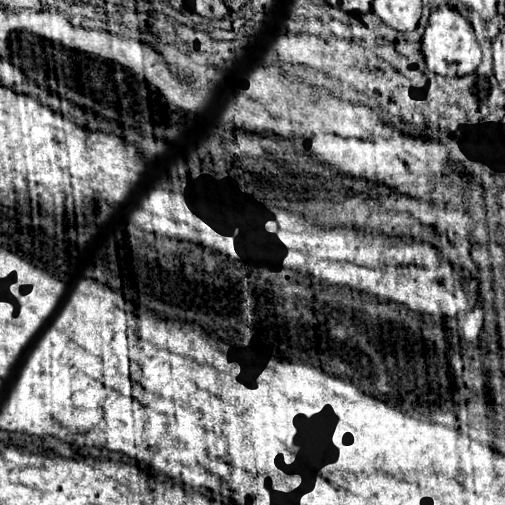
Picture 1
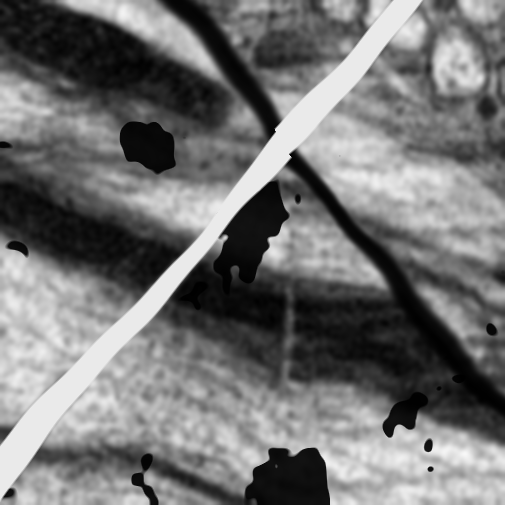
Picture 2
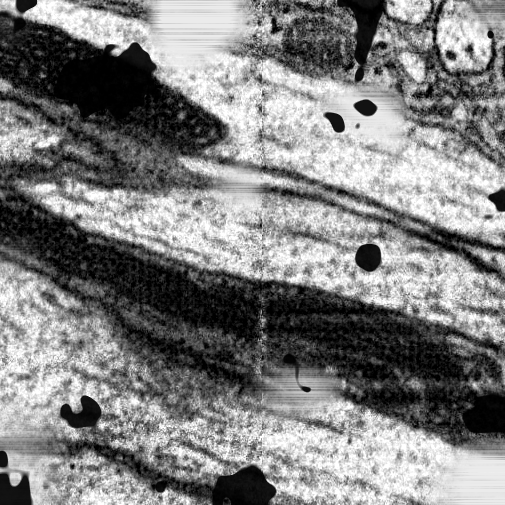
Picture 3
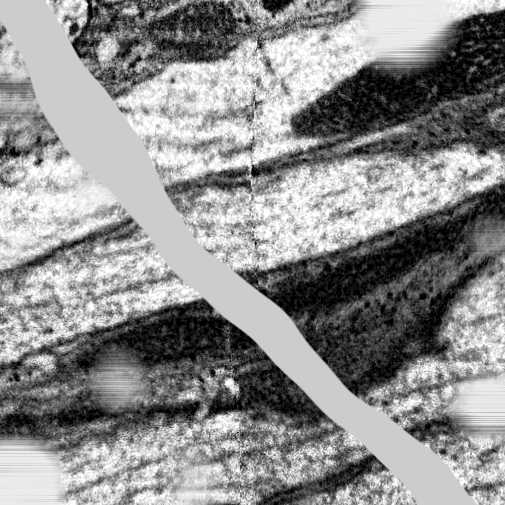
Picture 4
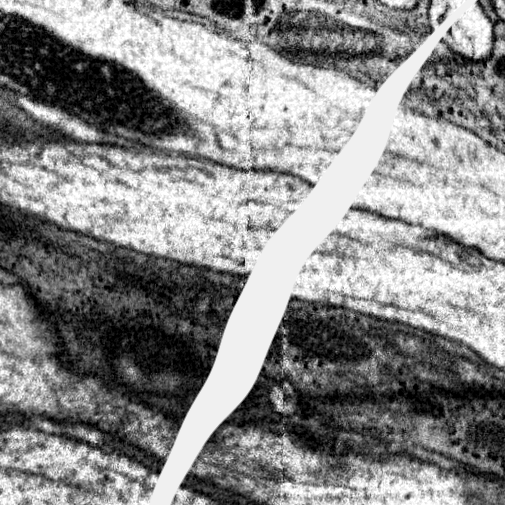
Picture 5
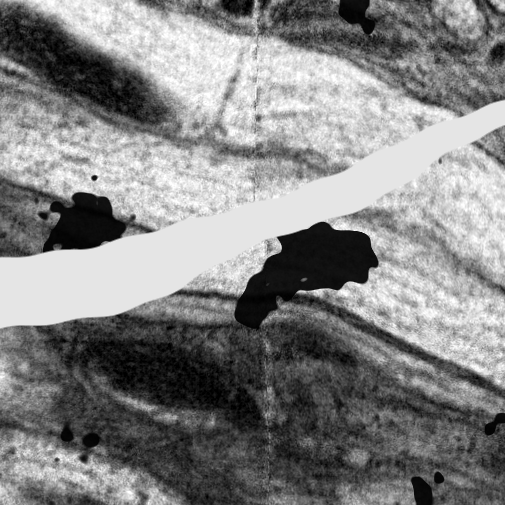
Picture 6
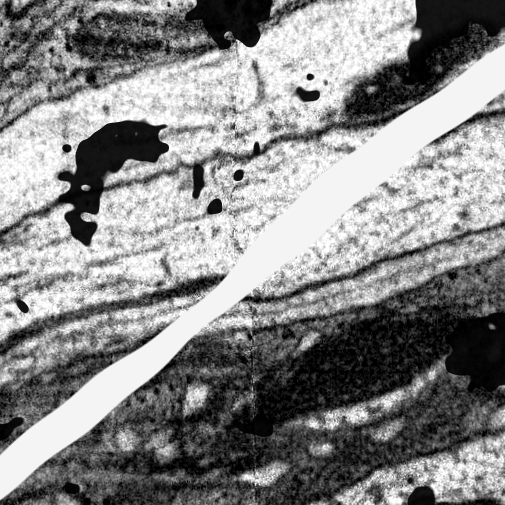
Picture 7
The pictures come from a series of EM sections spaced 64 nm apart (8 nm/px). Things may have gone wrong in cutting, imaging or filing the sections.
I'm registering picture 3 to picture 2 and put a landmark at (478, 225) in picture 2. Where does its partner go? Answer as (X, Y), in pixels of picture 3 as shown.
(482, 207)

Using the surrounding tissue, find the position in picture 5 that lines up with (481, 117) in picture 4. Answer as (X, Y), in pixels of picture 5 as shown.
(27, 125)

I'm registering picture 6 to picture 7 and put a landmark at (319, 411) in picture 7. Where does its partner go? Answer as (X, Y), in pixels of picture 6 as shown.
(202, 415)

